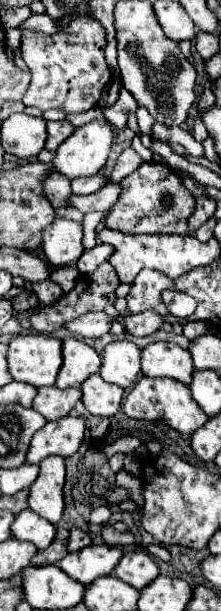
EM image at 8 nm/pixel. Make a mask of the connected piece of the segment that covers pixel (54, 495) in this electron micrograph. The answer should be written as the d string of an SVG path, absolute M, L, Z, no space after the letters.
M49 456L39 464L39 476L31 486L29 508L57 524L63 516L63 486L65 486L65 464L61 456Z

